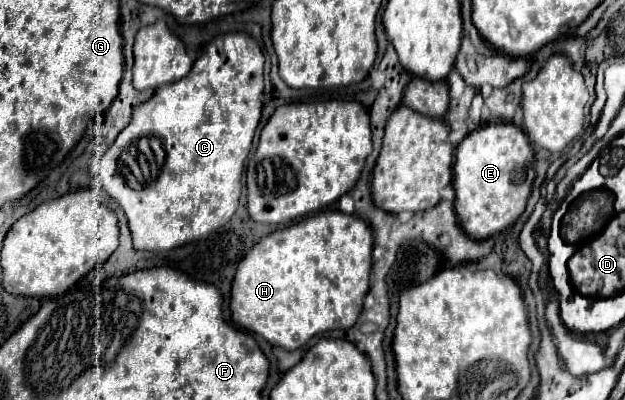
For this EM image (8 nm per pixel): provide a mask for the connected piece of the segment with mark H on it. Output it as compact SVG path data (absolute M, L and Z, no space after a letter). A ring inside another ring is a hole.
M338 209L318 211L262 237L238 263L230 297L232 319L286 351L304 347L322 331L352 327L368 293L372 247L374 235L366 221Z

